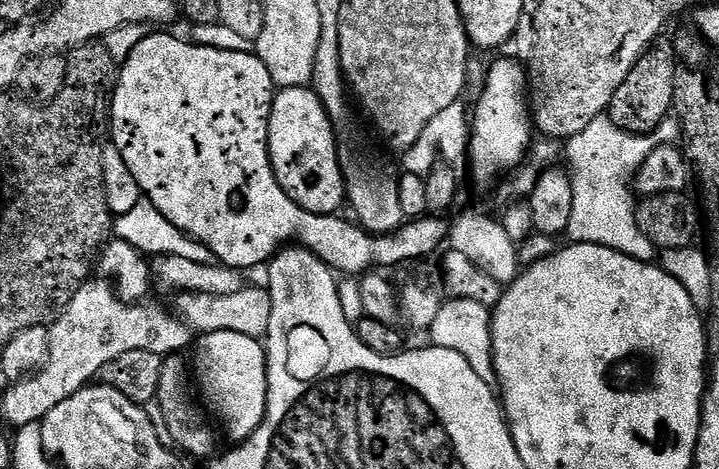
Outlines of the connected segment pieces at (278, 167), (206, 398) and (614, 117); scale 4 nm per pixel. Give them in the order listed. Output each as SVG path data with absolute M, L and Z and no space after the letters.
M311 87L282 88L273 95L272 113L268 119L268 153L277 182L293 202L302 206L302 210L325 218L341 211L340 203L345 203L346 193L344 173L340 170L338 136L332 127L332 119L326 114L318 94Z
M222 330L203 333L195 341L195 348L194 380L207 411L217 421L220 419L224 423L225 434L236 440L232 442L249 440L263 422L268 405L268 358L265 345L246 334Z
M657 42L638 58L638 62L626 74L626 82L618 86L607 116L622 130L633 134L652 134L656 127L669 119L674 108L674 74L676 73L676 49L671 43Z

